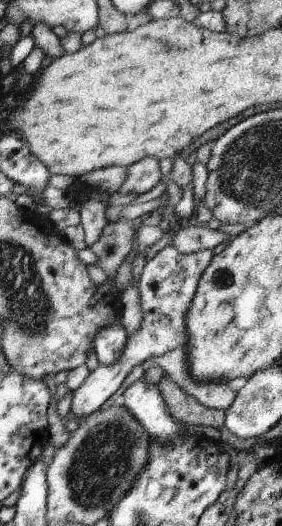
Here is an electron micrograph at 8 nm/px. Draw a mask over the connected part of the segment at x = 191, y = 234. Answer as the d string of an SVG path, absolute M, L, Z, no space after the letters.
M192 221L183 222L175 227L176 234L173 237L173 246L183 254L196 253L207 249L213 250L219 244L229 244L235 236L211 229L207 224L196 226Z

